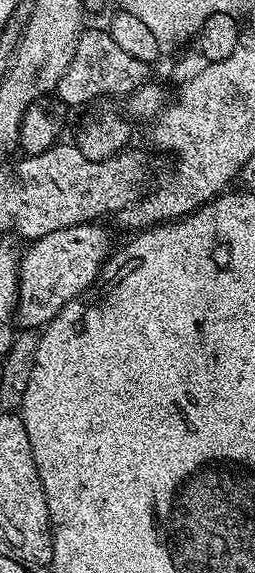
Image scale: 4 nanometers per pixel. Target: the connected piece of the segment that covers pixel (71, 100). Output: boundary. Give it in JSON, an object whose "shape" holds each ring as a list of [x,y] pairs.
{"shape":[[[89,27],[80,34],[74,57],[54,92],[70,106],[80,106],[102,96],[123,97],[144,86],[151,79],[150,70],[149,63],[123,51],[107,29]]]}

